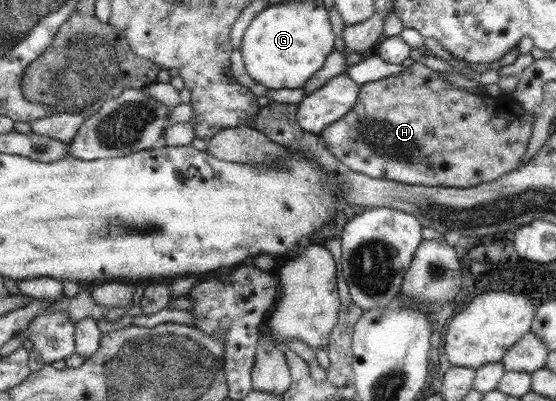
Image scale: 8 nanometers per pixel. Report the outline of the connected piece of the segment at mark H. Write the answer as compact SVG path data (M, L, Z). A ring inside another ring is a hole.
M414 61L396 75L361 85L355 106L342 119L327 125L319 135L327 148L340 159L344 170L406 185L469 188L498 180L521 166L533 120L511 94L502 92L490 96L485 92L465 92L445 80L440 73Z

